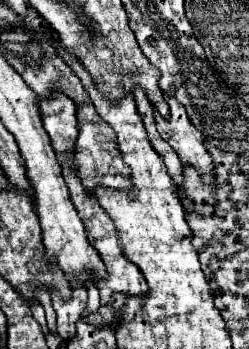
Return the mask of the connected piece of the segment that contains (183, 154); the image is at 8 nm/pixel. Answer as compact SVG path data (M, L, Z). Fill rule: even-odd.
M168 98L168 106L170 106L168 118L154 116L160 136L176 150L182 164L194 166L204 178L204 182L214 182L214 166L208 150L202 144L204 142L202 132L196 130L194 124L190 124L190 118L186 116L186 108L182 108L182 104Z

